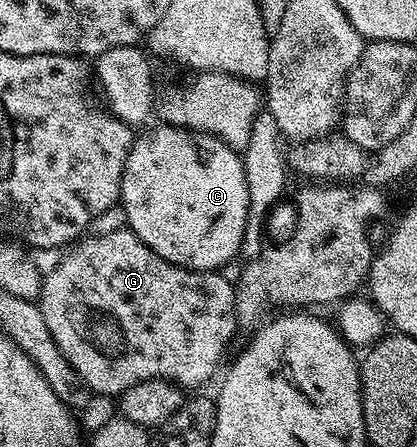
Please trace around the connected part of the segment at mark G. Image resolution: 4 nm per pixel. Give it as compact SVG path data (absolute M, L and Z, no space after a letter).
M129 229L106 231L103 235L96 236L95 239L85 239L83 238L77 245L71 246L65 252L67 255L51 269L50 275L48 271L43 278L40 306L43 311L43 319L51 331L51 338L54 339L60 353L71 363L72 369L79 374L90 391L117 397L132 385L143 383L146 379L169 379L171 383L183 389L198 387L201 383L208 382L217 373L218 366L222 363L222 354L225 353L226 346L229 345L230 338L234 335L234 330L240 326L234 305L235 284L231 280L229 283L218 271L189 271L186 267L177 267L174 263L157 255L148 245L144 245L144 241L140 241L138 234Z

